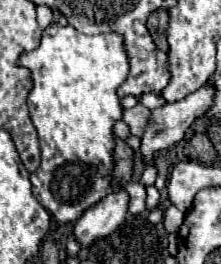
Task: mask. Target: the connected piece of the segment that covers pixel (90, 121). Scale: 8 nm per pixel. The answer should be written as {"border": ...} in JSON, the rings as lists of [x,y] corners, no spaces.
{"border":[[[51,24],[43,30],[41,46],[25,56],[21,56],[21,66],[31,70],[33,90],[27,98],[31,122],[37,128],[39,144],[41,144],[41,164],[31,176],[33,196],[43,204],[59,222],[75,222],[101,202],[107,194],[125,190],[129,194],[129,212],[137,214],[145,210],[145,186],[141,184],[117,184],[113,182],[111,170],[115,164],[113,148],[115,148],[115,134],[113,124],[123,116],[121,98],[117,96],[117,88],[125,82],[129,72],[127,54],[123,48],[121,34],[97,34],[87,36],[73,26],[57,26]]]}

